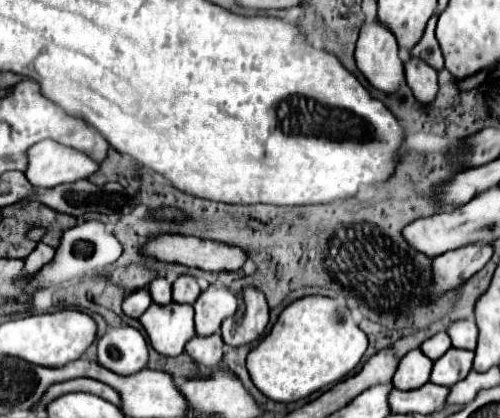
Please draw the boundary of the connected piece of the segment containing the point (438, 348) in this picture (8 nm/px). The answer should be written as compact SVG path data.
M436 333L434 337L426 339L420 349L422 349L424 355L428 355L432 361L436 361L436 359L440 359L450 347L452 347L452 341L450 341L448 333Z

